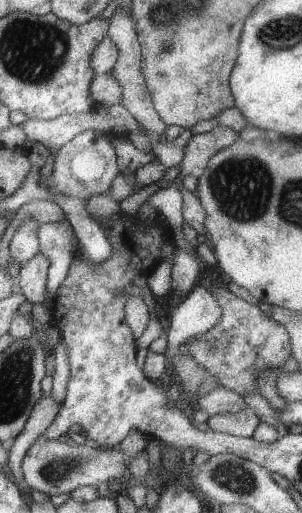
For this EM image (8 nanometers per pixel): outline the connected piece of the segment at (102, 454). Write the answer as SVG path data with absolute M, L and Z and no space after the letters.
M59 438L37 439L22 462L24 477L31 490L55 496L65 492L72 493L83 485L97 487L101 482L123 476L125 468L128 468L128 464L140 453L127 458L119 448L89 445L89 441L84 445L78 445Z

